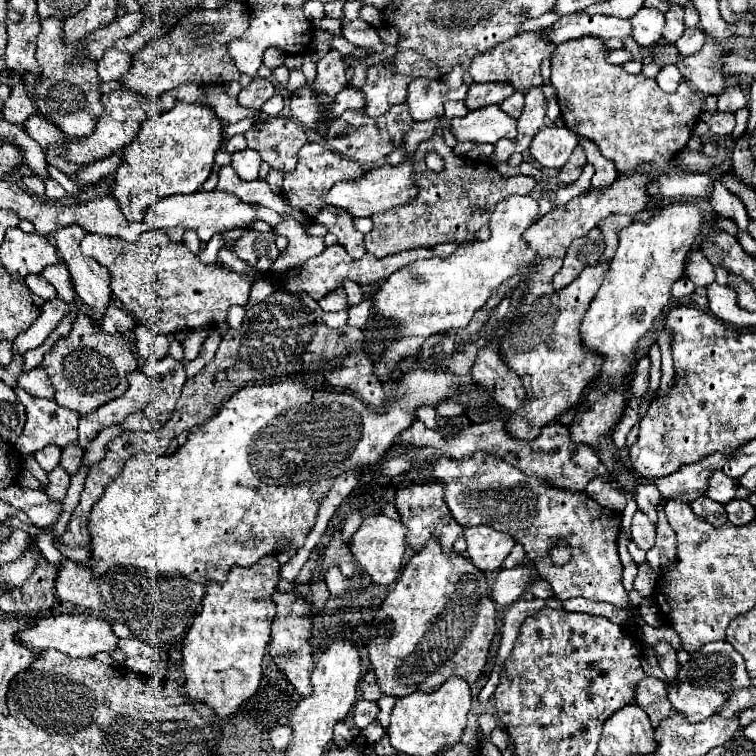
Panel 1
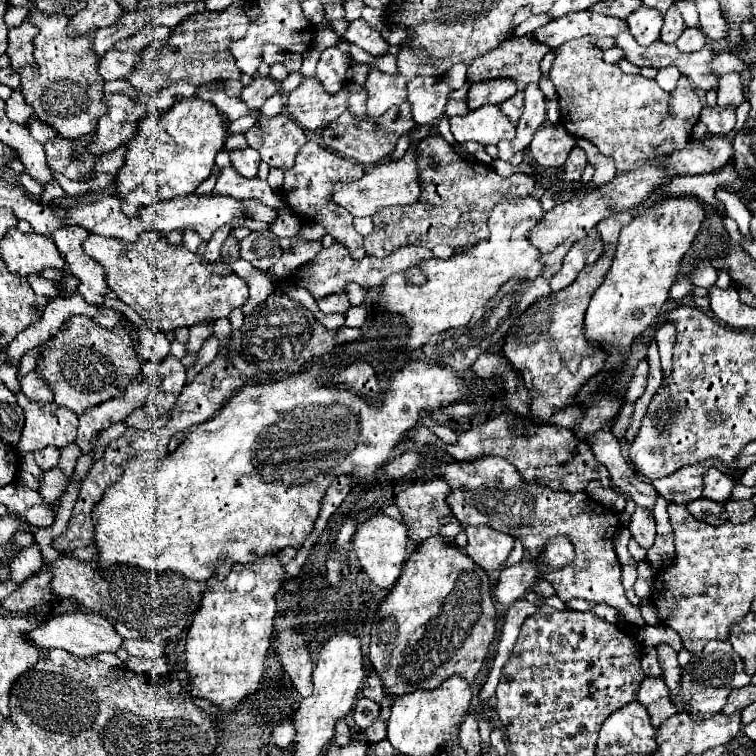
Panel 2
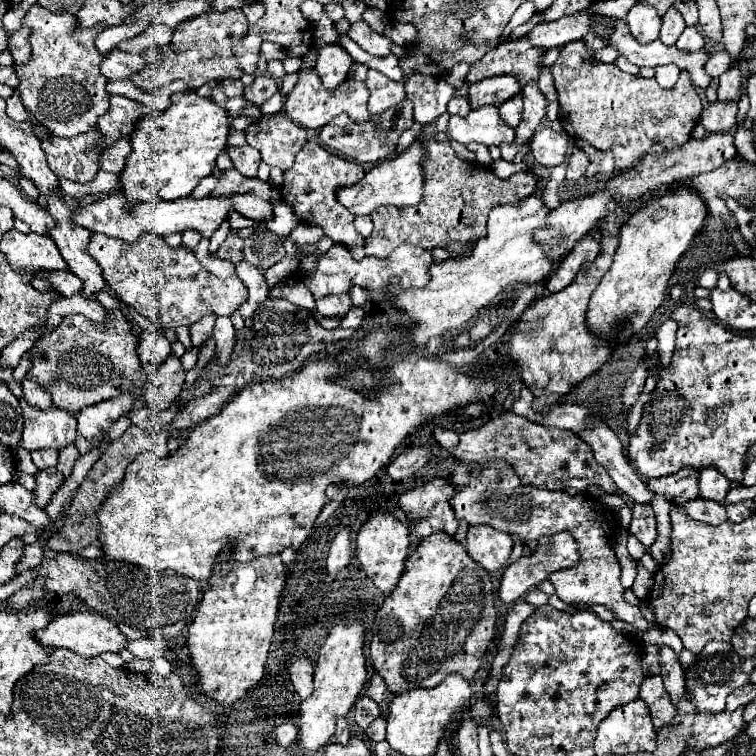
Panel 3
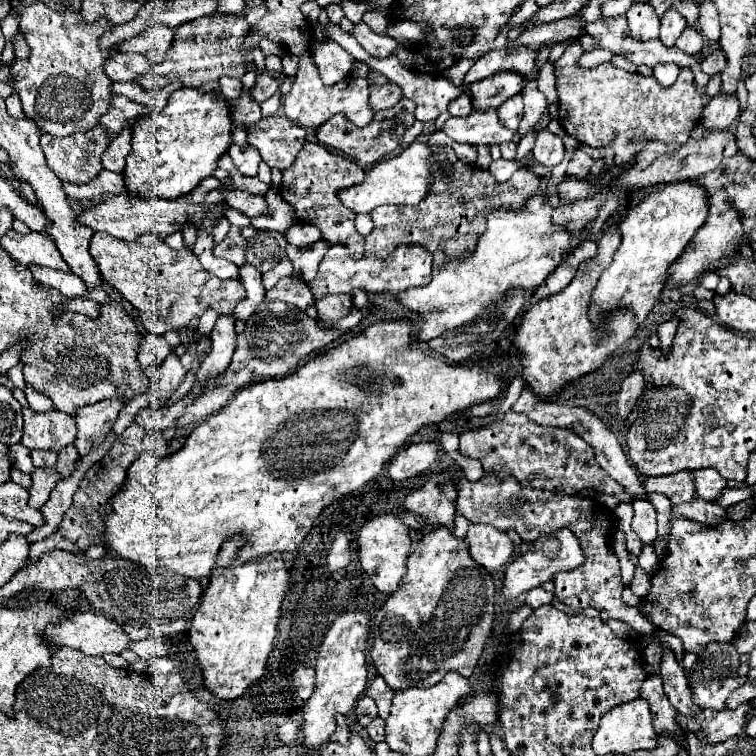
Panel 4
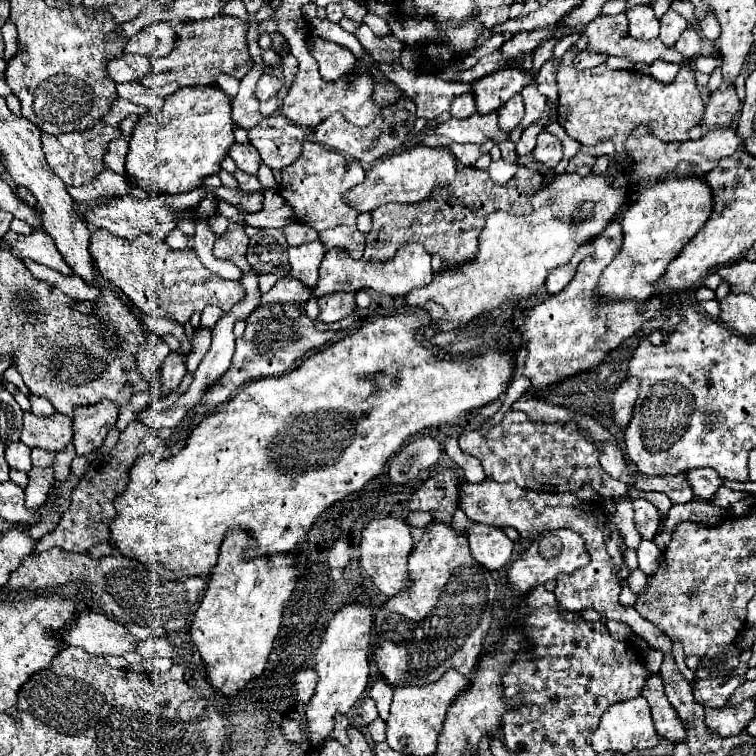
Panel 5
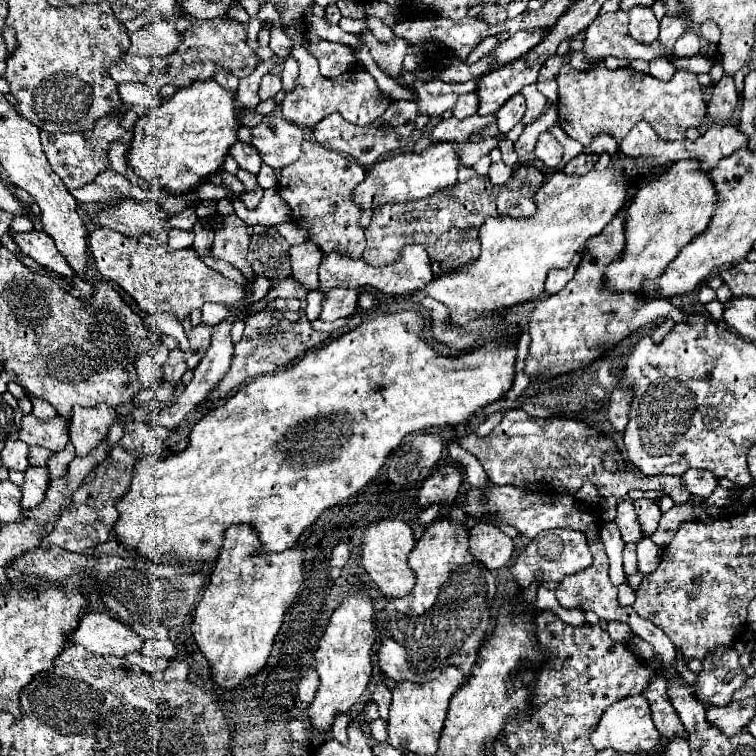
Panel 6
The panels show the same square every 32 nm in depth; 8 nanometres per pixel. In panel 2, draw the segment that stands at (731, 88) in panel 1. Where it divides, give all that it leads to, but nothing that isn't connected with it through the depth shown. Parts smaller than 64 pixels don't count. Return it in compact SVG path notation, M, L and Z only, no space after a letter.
M730 72L720 76L720 86L718 86L718 106L740 106L744 100L742 84L740 84L740 74Z

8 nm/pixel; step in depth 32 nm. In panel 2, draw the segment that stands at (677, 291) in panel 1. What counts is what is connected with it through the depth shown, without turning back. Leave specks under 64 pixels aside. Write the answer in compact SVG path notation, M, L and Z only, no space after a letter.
M680 278L680 280L676 280L676 282L672 284L672 288L670 288L670 298L680 300L680 298L686 296L692 288L694 288L694 286L692 286L692 282L690 282L688 278Z

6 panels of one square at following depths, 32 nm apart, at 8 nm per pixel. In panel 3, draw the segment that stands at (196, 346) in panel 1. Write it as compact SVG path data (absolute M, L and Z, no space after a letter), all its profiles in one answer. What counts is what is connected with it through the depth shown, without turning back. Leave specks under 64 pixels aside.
M214 314L202 316L198 324L190 326L190 336L192 336L192 346L200 346L202 340L208 340L212 336L212 326L214 326Z

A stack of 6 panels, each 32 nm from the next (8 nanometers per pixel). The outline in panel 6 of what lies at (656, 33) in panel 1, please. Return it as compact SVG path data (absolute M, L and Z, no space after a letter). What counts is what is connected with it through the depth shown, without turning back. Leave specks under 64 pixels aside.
M634 6L630 12L630 36L642 44L652 44L658 40L658 20L654 12L646 6Z

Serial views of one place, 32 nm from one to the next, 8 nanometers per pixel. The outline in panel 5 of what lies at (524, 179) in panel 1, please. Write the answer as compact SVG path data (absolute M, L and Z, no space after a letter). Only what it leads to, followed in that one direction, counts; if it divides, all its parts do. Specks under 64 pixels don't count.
M458 162L458 176L454 180L454 184L446 186L446 188L436 188L426 200L416 202L416 204L386 204L382 208L376 208L372 212L372 230L366 234L366 252L374 258L366 258L372 262L386 262L392 259L396 250L406 244L406 242L420 242L426 246L426 252L430 256L440 256L448 266L452 264L464 264L468 260L472 260L478 253L479 232L482 230L482 224L486 220L488 214L492 212L508 212L508 214L530 214L532 212L532 204L530 198L532 194L542 188L544 184L544 176L540 172L534 172L526 166L520 166L516 176L506 182L504 186L498 186L490 180L490 176L486 172L480 172L472 166L464 166Z

